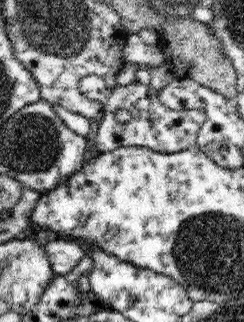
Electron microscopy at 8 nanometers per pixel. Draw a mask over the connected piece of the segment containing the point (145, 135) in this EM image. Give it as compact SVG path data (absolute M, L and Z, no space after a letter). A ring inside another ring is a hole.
M99 75L84 76L79 83L78 88L87 98L103 103L101 110L101 121L98 124L96 151L98 154L109 152L121 146L143 145L153 149L155 152L174 153L181 152L191 147L197 147L196 140L201 125L206 121L206 114L201 110L173 110L163 106L157 97L157 91L151 85L143 85L139 81L129 85L117 85L115 88L107 88L105 80ZM121 110L124 113L122 122L117 121L115 112Z

